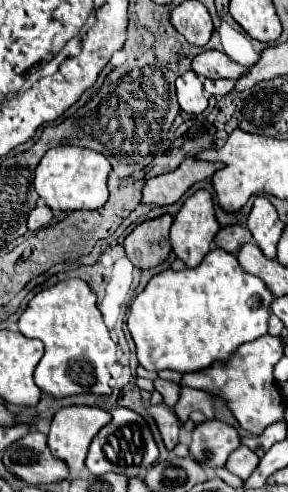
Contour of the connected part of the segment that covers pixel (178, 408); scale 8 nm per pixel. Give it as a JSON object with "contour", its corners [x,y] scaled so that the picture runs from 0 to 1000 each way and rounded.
{"contour":[[[635,785],[622,817],[608,821],[608,837],[622,841],[622,854],[642,858],[656,850],[663,833],[705,837],[719,850],[747,850],[747,841],[753,841],[753,833],[740,825],[740,805],[733,801],[719,801],[712,793]]]}

